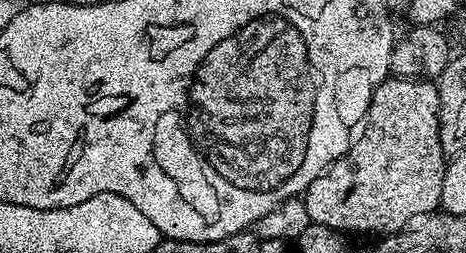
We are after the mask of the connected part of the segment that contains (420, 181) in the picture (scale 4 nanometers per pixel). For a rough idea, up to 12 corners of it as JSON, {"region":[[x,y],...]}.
{"region":[[389,76],[302,195],[343,236],[440,209],[434,81]]}

